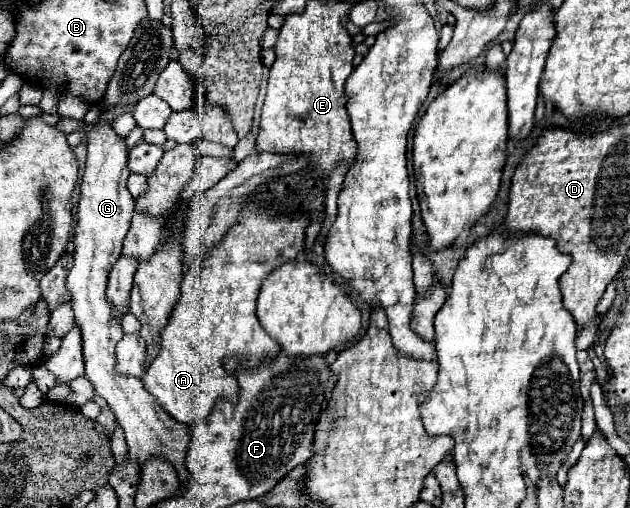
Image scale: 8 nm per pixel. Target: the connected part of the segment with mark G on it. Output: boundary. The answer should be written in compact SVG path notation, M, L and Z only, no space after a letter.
M102 124L88 134L88 158L80 186L78 224L74 228L74 266L66 278L66 288L72 296L70 306L74 310L74 322L82 334L82 352L86 362L86 378L92 382L96 394L100 394L114 412L128 442L128 458L140 468L150 458L164 458L170 462L182 482L188 482L186 452L190 448L190 426L174 422L160 404L144 390L138 378L118 378L114 374L114 346L122 340L124 330L116 316L114 304L106 298L106 282L114 262L120 258L122 240L130 226L130 214L134 212L134 198L128 192L128 150L124 138L116 136L112 126Z

